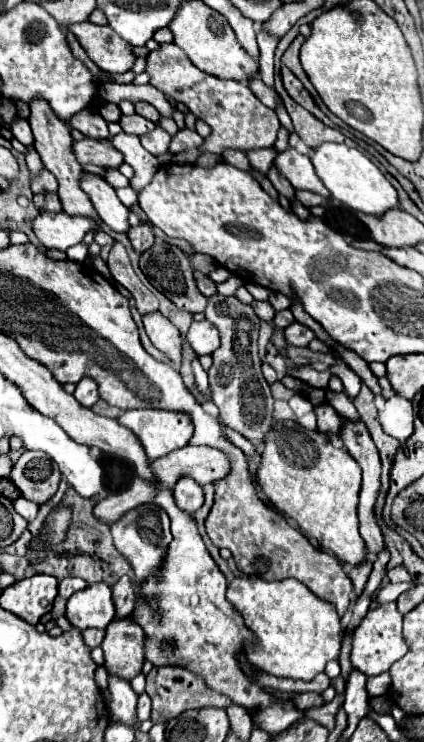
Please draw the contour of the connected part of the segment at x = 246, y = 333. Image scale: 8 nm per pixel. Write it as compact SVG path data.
M214 294L208 298L204 316L218 328L222 336L220 348L212 352L214 362L208 370L212 402L220 408L220 420L226 426L240 432L254 446L258 446L262 436L272 426L272 408L274 408L270 386L260 370L262 366L258 356L260 318L254 314L252 306L242 304L236 296L222 296L222 294Z

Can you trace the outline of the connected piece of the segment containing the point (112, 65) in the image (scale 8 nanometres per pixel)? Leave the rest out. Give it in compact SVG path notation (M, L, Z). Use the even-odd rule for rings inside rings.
M82 22L82 24L72 24L70 32L78 38L88 58L104 72L120 74L132 68L134 64L132 46L124 42L110 26Z

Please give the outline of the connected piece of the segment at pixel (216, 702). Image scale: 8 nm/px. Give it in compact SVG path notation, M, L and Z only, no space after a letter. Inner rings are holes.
M166 666L166 668L152 668L150 674L146 676L146 694L152 700L152 722L154 724L166 724L168 720L180 716L182 712L190 710L190 708L228 708L232 702L224 696L218 694L214 690L210 690L200 676L184 670L184 668L176 668L176 666Z

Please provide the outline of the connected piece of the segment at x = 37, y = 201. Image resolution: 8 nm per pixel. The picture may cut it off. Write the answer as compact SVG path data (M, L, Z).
M34 194L34 206L36 206L40 212L52 212L52 214L62 212L58 194Z

